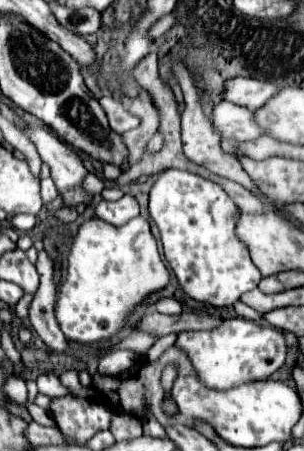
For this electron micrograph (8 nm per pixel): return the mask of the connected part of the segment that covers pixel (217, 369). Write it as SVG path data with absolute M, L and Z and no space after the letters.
M244 318L224 320L224 324L214 330L182 332L176 338L174 346L186 352L198 380L212 390L228 390L244 382L266 380L286 360L286 342L282 332L268 324L252 322Z

